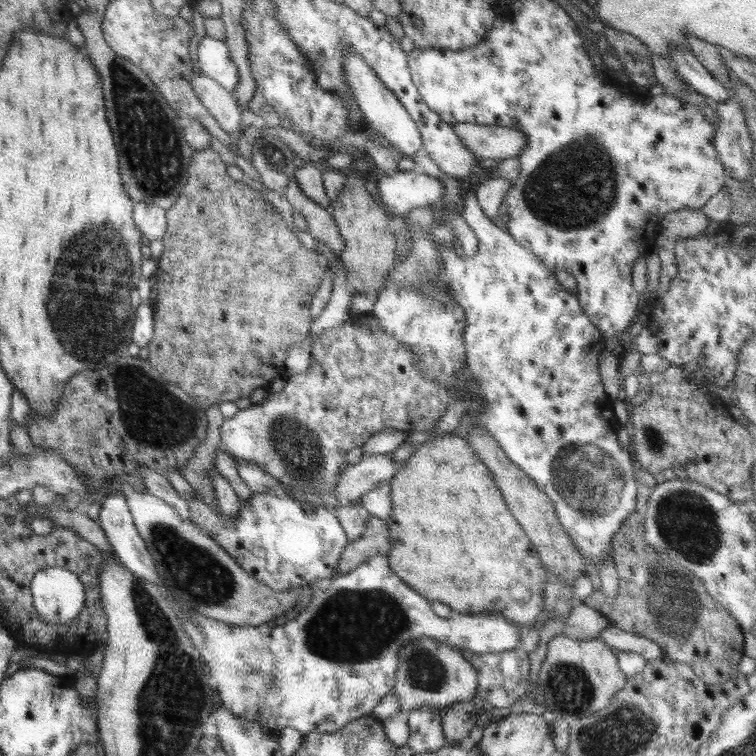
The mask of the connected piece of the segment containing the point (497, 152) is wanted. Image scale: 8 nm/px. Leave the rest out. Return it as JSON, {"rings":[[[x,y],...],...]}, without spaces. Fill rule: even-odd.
{"rings":[[[456,122],[451,130],[481,162],[484,159],[518,157],[528,142],[528,135],[524,131],[500,125]]]}

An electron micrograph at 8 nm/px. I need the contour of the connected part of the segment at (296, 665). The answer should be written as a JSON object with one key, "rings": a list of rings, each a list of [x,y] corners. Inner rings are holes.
{"rings":[[[121,488],[117,492],[108,493],[106,500],[102,501],[102,509],[100,511],[100,518],[97,523],[102,527],[104,533],[110,545],[112,546],[116,556],[118,557],[119,563],[122,564],[128,571],[132,572],[134,576],[154,584],[158,588],[160,594],[166,598],[167,602],[170,604],[171,608],[174,610],[174,614],[178,616],[179,626],[181,630],[192,640],[192,644],[196,647],[196,650],[200,653],[202,660],[206,663],[208,672],[212,677],[213,684],[217,689],[216,698],[226,710],[234,713],[238,717],[242,717],[248,721],[263,720],[263,722],[270,722],[271,728],[279,728],[280,730],[286,727],[296,728],[298,732],[302,732],[305,736],[308,733],[331,733],[342,729],[344,725],[350,723],[350,721],[359,719],[364,715],[370,714],[376,703],[380,702],[380,699],[384,695],[393,692],[394,690],[394,673],[398,669],[398,649],[402,645],[406,645],[412,641],[414,638],[421,638],[422,636],[428,636],[429,638],[438,639],[446,645],[450,644],[450,647],[454,649],[462,650],[468,649],[475,653],[494,653],[494,652],[504,652],[505,650],[512,650],[519,643],[521,643],[521,636],[523,634],[523,626],[516,624],[511,620],[508,620],[502,612],[490,612],[490,613],[480,613],[479,615],[472,615],[471,613],[457,614],[450,618],[439,617],[434,612],[430,612],[430,604],[426,598],[422,598],[418,592],[414,592],[408,584],[404,584],[394,572],[391,570],[389,558],[386,555],[378,554],[372,556],[367,562],[364,562],[361,566],[358,566],[352,572],[337,573],[332,577],[333,582],[324,591],[317,591],[317,594],[312,596],[308,602],[305,602],[298,611],[293,613],[288,624],[284,626],[276,626],[276,628],[268,628],[268,625],[252,625],[252,626],[234,626],[226,624],[224,622],[219,622],[216,619],[208,618],[194,609],[190,609],[188,605],[180,603],[180,601],[174,601],[174,597],[170,595],[170,589],[166,587],[163,583],[163,579],[158,577],[158,571],[156,571],[156,566],[154,563],[154,558],[148,553],[146,545],[139,536],[135,525],[133,524],[133,517],[128,509],[127,504],[127,490]]]}

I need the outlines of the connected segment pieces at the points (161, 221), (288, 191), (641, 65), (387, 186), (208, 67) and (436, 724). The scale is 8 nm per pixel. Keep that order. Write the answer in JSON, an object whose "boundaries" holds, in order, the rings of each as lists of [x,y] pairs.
{"boundaries":[[[[146,202],[133,203],[133,220],[141,234],[153,240],[163,240],[167,229],[166,210]]],[[[295,178],[288,181],[282,194],[294,210],[299,210],[303,214],[308,232],[315,239],[322,240],[334,253],[339,255],[344,248],[344,239],[338,232],[333,213],[304,195],[304,191],[300,189]]],[[[604,26],[607,42],[616,49],[616,56],[622,62],[634,85],[648,90],[657,84],[651,54],[647,47],[629,32]]],[[[423,170],[384,174],[376,183],[382,203],[394,213],[408,213],[418,206],[434,204],[444,196],[444,183],[439,176]]],[[[206,35],[198,46],[196,64],[205,76],[212,78],[221,88],[230,94],[235,92],[239,84],[239,69],[223,41]]],[[[422,707],[409,712],[407,745],[414,754],[436,751],[445,744],[441,711],[438,707]]]]}

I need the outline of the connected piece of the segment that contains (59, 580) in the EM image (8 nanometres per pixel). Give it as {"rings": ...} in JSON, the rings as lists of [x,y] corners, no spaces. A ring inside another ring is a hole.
{"rings":[[[63,567],[36,572],[31,580],[34,609],[50,626],[62,626],[84,607],[85,590],[74,572]]]}

